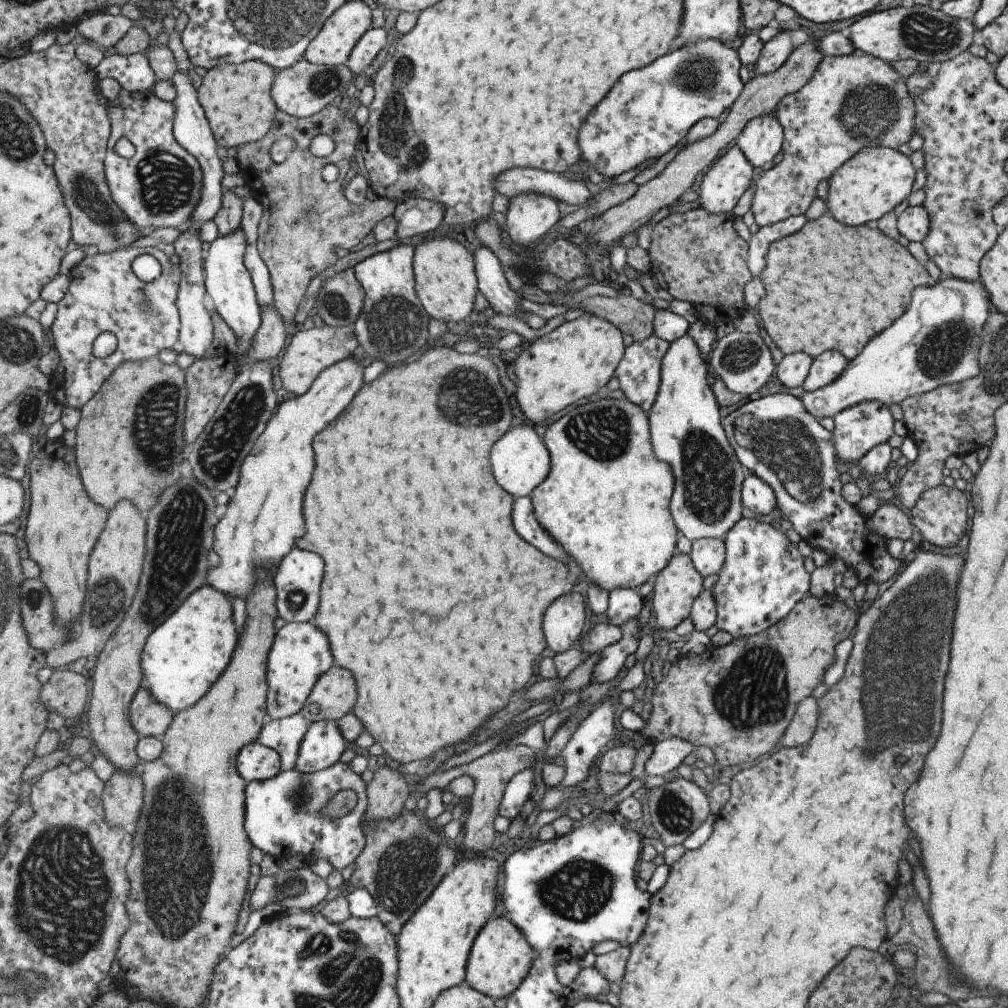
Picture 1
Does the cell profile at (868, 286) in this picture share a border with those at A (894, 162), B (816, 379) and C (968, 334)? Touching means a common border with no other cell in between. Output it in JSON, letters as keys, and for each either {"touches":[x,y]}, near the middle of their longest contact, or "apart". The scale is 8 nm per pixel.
{"A":{"touches":[841,223]},"B":{"touches":[833,350]},"C":{"touches":[891,323]}}

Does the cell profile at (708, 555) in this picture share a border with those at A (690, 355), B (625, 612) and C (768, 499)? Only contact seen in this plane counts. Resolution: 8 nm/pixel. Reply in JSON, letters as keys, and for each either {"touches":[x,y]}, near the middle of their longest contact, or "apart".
{"A":{"touches":[707,536]},"B":"apart","C":"apart"}

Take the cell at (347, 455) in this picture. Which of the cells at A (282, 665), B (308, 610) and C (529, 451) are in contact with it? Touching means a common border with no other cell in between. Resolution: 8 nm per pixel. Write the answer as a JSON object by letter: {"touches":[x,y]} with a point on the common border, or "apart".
{"A":{"touches":[328,639]},"B":{"touches":[324,574]},"C":{"touches":[491,471]}}

